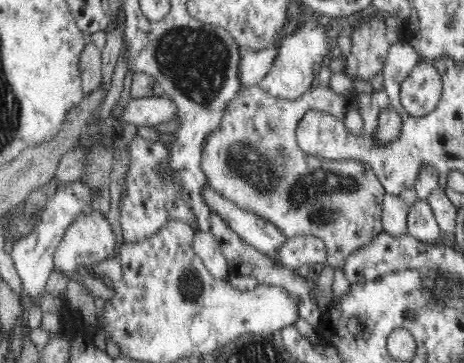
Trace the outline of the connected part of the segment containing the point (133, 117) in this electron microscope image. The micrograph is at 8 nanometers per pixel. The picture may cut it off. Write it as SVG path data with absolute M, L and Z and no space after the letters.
M154 92L145 98L131 98L122 111L119 123L156 126L175 118L175 103L163 92Z

